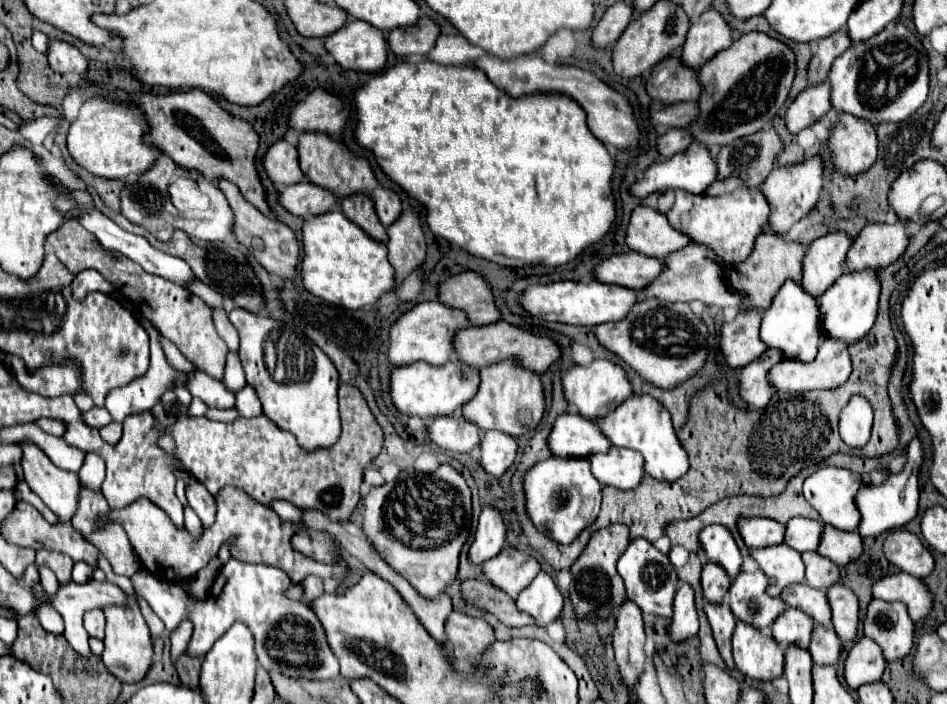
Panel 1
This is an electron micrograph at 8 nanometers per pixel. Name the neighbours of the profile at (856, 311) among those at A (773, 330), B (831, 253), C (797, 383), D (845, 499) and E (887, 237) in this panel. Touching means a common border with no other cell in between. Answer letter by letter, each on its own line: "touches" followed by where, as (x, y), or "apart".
A: touches (820, 316)
B: touches (831, 284)
C: touches (837, 339)
D: apart
E: touches (861, 270)

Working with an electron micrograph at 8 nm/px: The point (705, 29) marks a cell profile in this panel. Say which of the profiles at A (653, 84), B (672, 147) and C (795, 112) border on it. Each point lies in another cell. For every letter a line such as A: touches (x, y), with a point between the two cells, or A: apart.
A: touches (686, 63)
B: apart
C: apart

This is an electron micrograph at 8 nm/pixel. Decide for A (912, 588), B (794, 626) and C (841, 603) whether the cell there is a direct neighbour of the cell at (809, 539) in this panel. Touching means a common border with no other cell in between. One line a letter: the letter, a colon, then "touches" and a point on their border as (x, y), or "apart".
A: apart
B: apart
C: apart

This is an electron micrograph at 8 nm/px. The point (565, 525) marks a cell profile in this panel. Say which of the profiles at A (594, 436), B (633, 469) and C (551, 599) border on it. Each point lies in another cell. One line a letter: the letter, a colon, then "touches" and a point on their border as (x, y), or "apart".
A: touches (569, 457)
B: touches (593, 472)
C: apart

